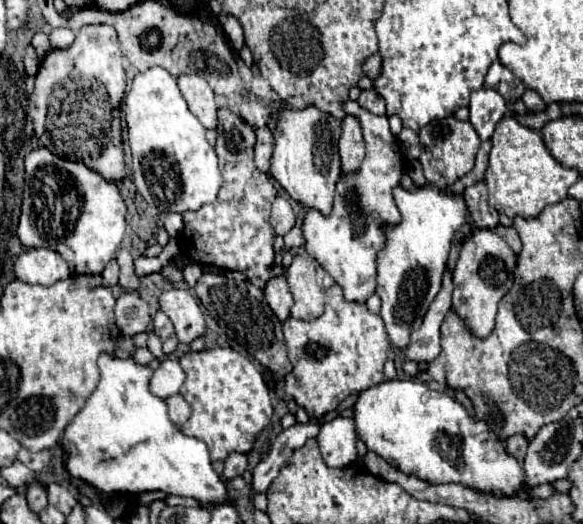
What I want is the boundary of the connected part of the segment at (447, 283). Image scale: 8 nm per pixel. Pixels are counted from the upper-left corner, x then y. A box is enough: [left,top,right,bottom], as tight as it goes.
[404,270,452,362]

